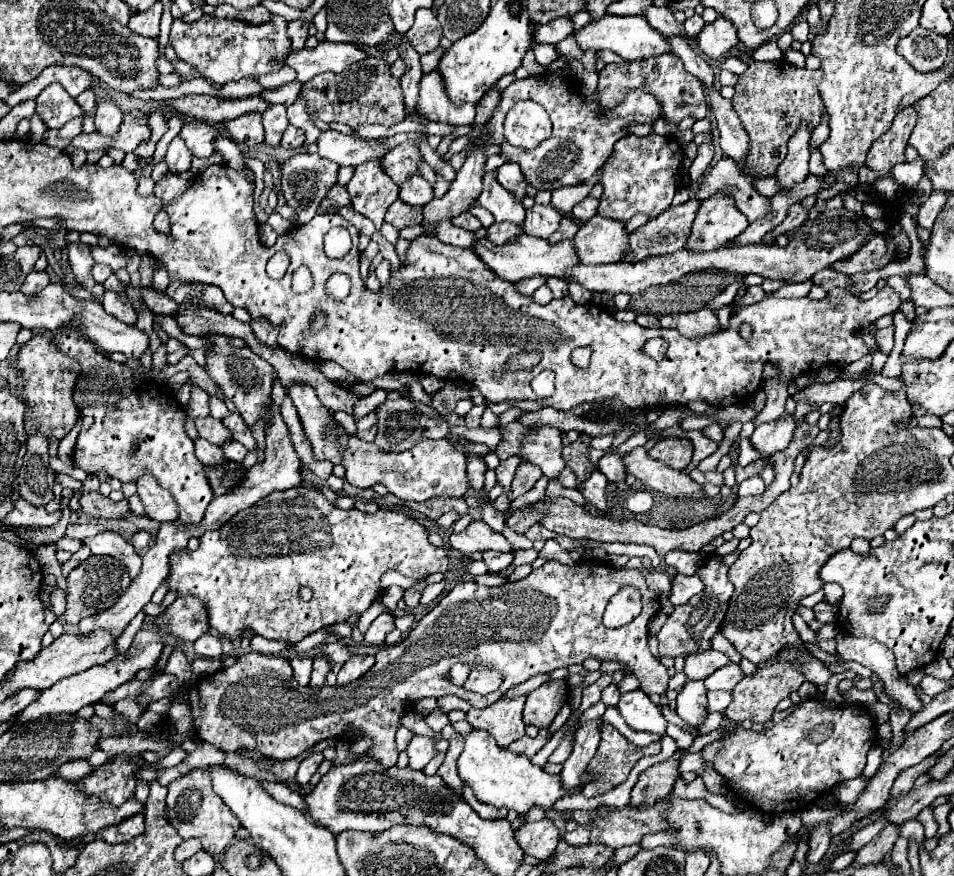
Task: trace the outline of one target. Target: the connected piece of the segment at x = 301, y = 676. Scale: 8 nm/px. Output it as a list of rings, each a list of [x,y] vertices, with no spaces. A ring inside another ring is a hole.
[[[297,656],[297,658],[291,658],[289,664],[291,664],[293,672],[295,672],[295,680],[301,686],[307,686],[309,676],[311,676],[311,658],[309,656]]]

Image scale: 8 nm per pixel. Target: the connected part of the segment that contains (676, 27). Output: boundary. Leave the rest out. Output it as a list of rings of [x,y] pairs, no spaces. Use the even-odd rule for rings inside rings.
[[[655,6],[647,8],[645,18],[647,18],[649,24],[651,24],[655,30],[659,30],[663,36],[683,36],[683,38],[687,40],[687,44],[691,44],[691,46],[695,44],[695,38],[685,36],[683,26],[673,18],[673,14],[671,14],[665,6],[663,6],[663,8],[655,8]]]

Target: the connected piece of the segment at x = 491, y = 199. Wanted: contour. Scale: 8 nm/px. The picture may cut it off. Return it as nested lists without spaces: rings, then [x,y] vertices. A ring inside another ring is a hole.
[[[495,170],[485,172],[483,176],[483,192],[479,194],[479,206],[487,208],[493,216],[503,216],[501,220],[521,224],[525,220],[525,208],[521,206],[511,192],[507,192],[497,180]]]

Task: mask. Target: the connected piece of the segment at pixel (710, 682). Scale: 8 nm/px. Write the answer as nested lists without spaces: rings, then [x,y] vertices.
[[[727,664],[713,672],[709,678],[705,678],[705,688],[707,690],[733,690],[739,680],[743,680],[745,674],[739,668],[739,664]]]

